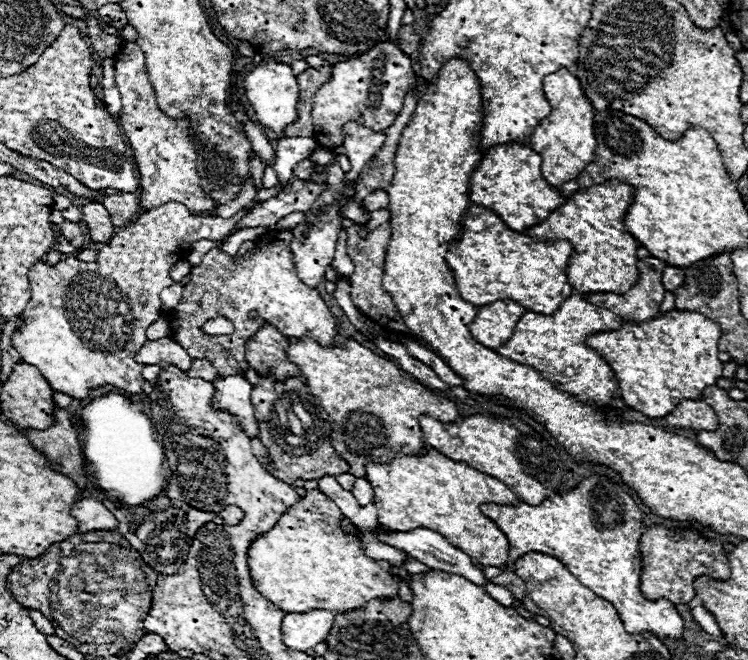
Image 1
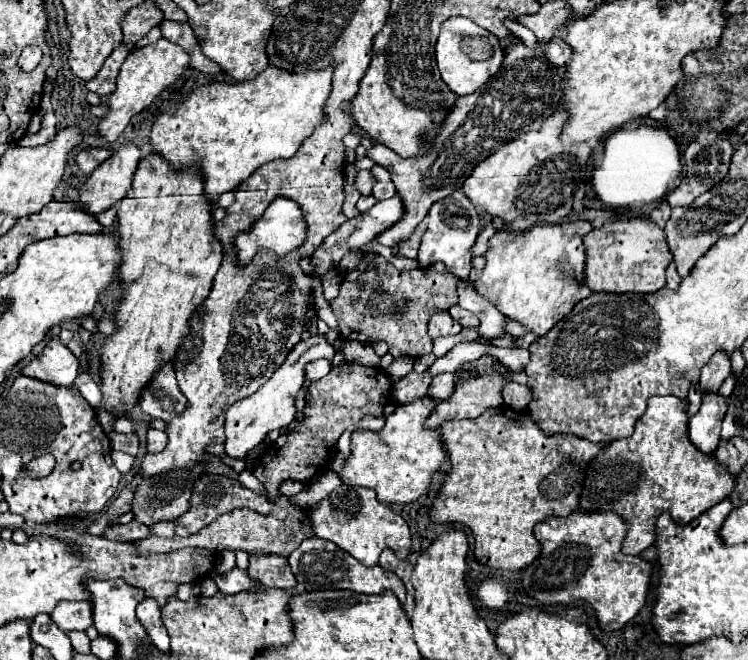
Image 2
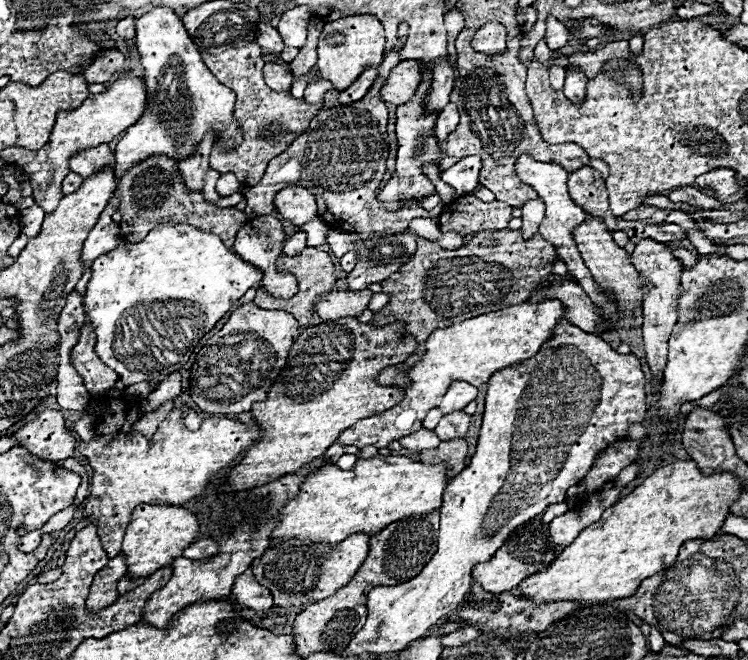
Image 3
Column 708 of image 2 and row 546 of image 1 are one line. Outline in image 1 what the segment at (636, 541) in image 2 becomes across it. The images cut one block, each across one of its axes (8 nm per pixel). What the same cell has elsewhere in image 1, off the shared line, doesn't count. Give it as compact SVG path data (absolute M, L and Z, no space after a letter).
M426 448L424 456L396 454L388 464L368 462L366 480L374 490L372 504L378 508L378 522L382 526L400 532L430 528L470 558L478 558L482 566L500 566L508 560L508 540L504 532L478 508L484 502L520 502L504 482L464 462L450 460L436 448Z

